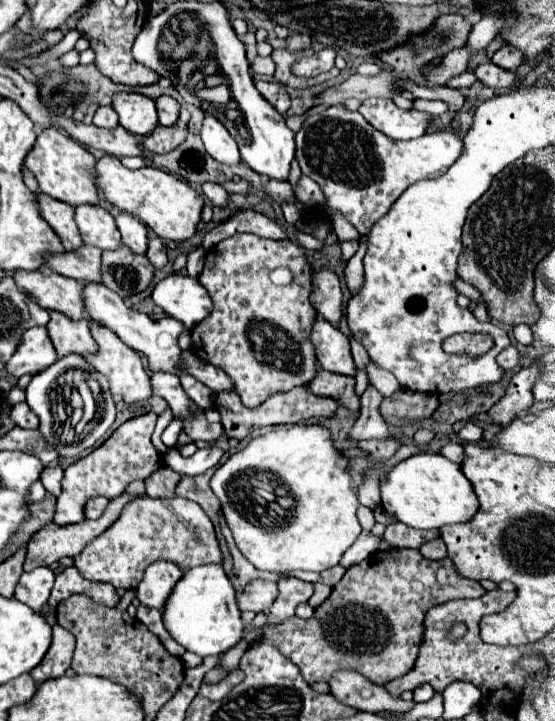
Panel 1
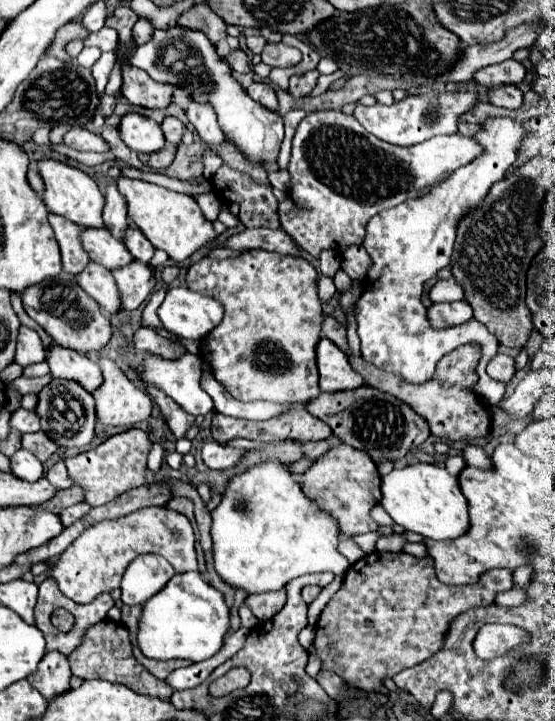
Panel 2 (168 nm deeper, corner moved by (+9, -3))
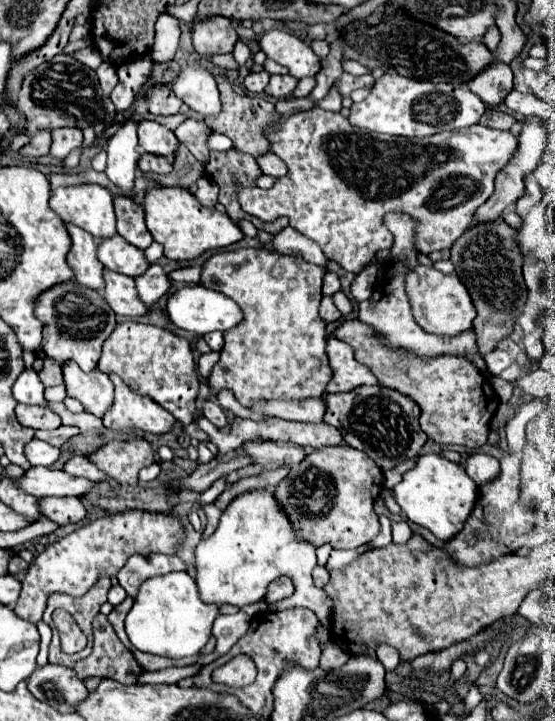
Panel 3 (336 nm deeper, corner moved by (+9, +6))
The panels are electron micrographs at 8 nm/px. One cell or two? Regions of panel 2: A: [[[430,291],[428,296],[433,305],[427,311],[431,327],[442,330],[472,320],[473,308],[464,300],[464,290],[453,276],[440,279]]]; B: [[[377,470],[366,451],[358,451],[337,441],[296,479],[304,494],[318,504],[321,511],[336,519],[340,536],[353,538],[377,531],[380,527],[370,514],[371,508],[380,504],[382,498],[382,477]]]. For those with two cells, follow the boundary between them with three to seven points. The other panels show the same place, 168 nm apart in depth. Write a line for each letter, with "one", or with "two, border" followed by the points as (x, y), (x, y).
A: two, border (463, 300), (448, 301), (433, 302)
B: one

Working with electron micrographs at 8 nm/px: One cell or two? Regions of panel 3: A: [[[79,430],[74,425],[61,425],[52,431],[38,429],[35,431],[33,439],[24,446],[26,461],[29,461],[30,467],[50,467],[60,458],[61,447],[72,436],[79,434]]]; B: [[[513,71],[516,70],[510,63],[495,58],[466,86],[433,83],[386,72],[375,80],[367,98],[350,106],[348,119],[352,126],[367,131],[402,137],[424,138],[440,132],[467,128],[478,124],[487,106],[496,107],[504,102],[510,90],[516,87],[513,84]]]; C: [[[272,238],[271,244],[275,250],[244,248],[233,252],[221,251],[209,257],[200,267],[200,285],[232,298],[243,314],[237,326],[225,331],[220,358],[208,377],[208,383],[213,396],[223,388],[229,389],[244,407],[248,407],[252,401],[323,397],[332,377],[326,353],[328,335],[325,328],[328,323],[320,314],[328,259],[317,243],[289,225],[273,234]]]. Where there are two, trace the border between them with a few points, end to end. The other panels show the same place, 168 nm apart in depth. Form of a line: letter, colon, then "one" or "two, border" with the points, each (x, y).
A: two, border (34, 437), (43, 439), (51, 445), (60, 448)
B: two, border (466, 85), (477, 95), (487, 105)
C: two, border (274, 250), (286, 254), (300, 255), (311, 263), (325, 267)

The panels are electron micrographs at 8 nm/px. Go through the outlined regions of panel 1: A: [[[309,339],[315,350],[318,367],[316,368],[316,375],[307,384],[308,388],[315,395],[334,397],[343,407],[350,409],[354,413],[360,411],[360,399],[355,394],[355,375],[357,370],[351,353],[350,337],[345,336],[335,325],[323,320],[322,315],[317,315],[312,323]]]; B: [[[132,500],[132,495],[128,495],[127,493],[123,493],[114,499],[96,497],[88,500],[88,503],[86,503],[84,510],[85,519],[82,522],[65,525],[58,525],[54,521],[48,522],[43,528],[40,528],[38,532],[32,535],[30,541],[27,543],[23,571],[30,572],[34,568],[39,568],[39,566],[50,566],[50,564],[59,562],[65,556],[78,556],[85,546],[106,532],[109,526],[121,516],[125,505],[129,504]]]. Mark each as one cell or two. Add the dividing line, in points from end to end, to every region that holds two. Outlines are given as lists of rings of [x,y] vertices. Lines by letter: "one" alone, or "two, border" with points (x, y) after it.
A: two, border (318, 366), (324, 367), (328, 371), (354, 377)
B: two, border (111, 499), (97, 518), (85, 519)

